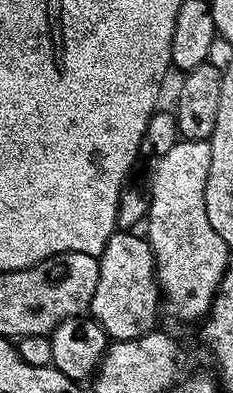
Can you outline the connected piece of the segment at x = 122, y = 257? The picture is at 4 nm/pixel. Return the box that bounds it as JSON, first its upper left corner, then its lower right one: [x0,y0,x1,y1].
[88,230,160,341]

